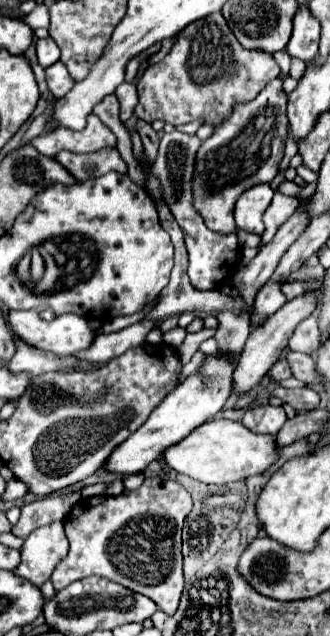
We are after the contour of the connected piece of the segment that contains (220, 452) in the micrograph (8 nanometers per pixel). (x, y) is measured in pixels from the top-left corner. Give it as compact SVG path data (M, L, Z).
M211 420L193 430L183 442L167 448L161 456L173 470L205 484L229 484L263 474L279 458L279 446L271 434L255 434L241 422Z

